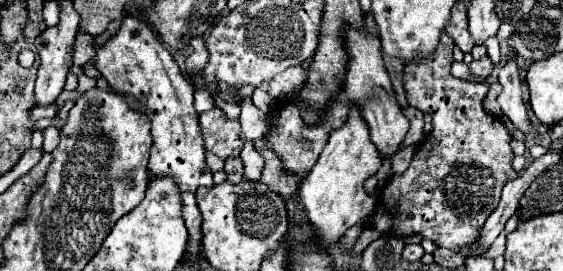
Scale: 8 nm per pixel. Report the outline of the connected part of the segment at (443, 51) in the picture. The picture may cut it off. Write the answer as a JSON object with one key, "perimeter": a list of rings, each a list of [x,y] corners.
{"perimeter":[[[444,31],[430,57],[412,59],[404,67],[406,101],[432,115],[432,133],[416,149],[408,171],[394,175],[384,187],[370,225],[384,237],[422,235],[450,251],[484,255],[486,251],[476,249],[480,229],[498,207],[504,183],[516,179],[518,173],[512,169],[514,153],[504,123],[482,107],[488,85],[452,77],[452,49],[454,41]]]}

